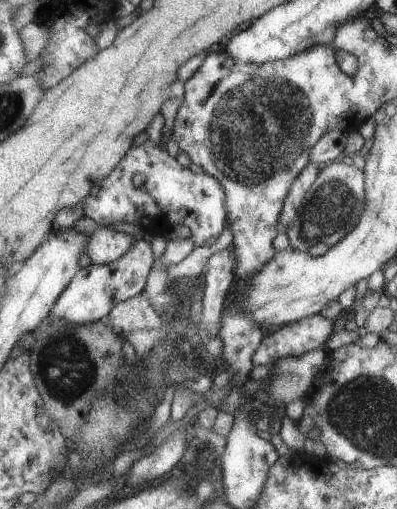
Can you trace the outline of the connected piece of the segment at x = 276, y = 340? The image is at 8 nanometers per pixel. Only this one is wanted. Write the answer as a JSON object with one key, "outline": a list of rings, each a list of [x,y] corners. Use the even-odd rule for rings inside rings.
{"outline":[[[317,313],[282,326],[267,335],[254,354],[254,365],[272,366],[276,359],[293,355],[298,357],[309,351],[325,348],[334,333],[334,321],[324,313]]]}

